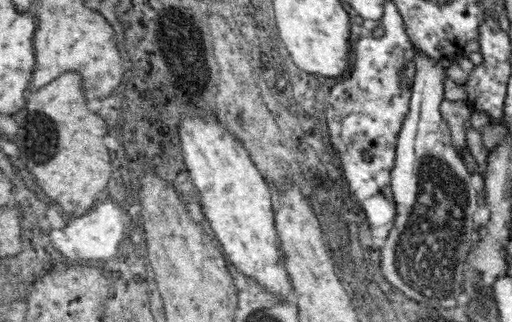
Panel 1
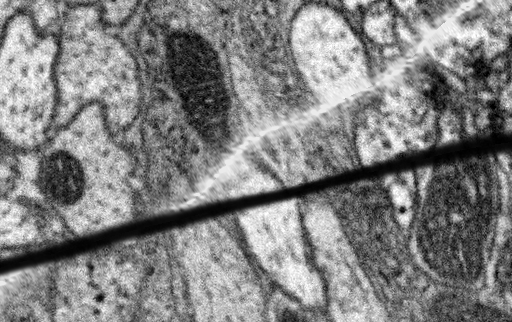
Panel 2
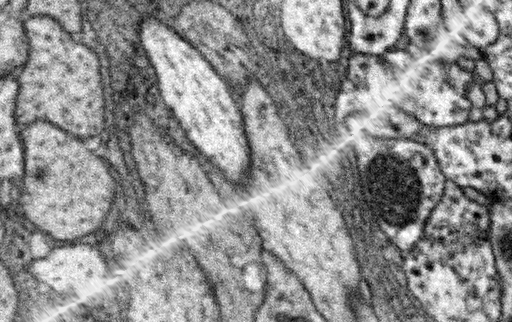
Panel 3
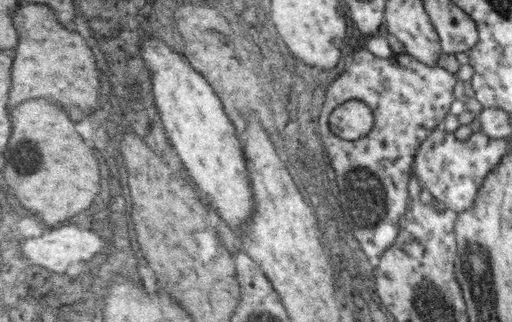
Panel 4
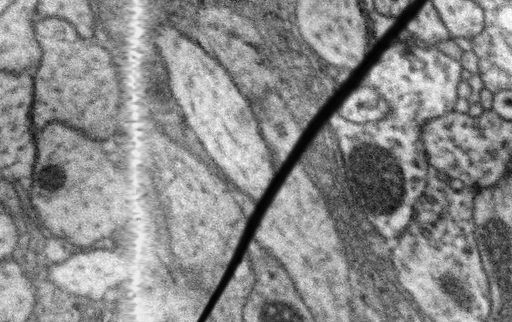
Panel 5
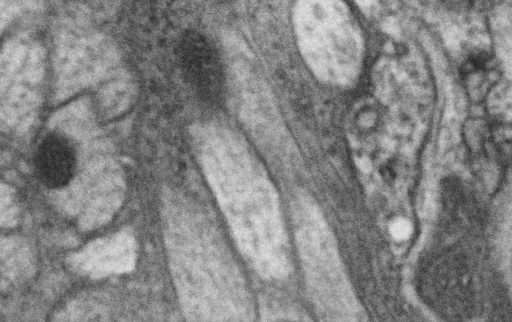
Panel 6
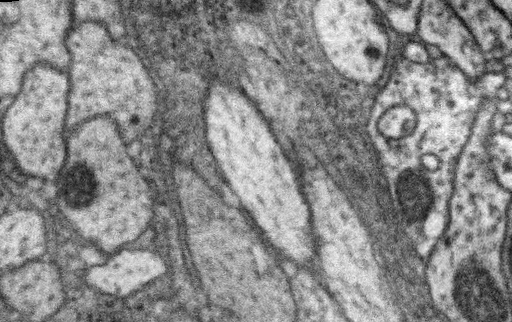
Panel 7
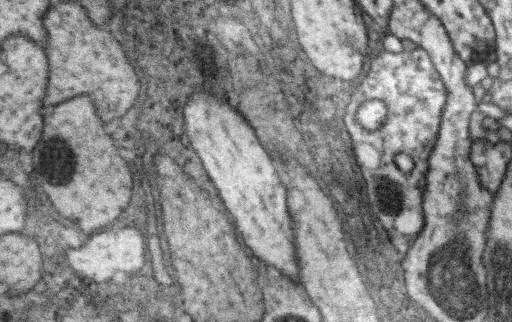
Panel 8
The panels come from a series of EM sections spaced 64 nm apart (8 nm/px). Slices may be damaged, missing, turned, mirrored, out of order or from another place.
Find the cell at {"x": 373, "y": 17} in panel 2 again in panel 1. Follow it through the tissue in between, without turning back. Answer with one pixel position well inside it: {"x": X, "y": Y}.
{"x": 369, "y": 2}

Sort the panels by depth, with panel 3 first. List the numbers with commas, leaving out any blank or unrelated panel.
3, 5, 4, 7, 8, 6, 1, 2

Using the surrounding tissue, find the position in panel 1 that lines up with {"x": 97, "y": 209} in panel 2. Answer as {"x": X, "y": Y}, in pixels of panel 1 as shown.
{"x": 75, "y": 166}

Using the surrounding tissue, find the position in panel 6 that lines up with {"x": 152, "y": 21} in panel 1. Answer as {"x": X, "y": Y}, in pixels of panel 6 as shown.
{"x": 171, "y": 40}

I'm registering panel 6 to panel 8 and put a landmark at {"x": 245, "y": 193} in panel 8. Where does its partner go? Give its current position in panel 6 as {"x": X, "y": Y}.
{"x": 239, "y": 198}

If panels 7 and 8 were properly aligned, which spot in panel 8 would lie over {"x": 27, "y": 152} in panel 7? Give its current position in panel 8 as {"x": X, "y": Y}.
{"x": 0, "y": 131}

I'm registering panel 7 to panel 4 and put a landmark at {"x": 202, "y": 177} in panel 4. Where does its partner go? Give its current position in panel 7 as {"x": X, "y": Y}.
{"x": 251, "y": 196}

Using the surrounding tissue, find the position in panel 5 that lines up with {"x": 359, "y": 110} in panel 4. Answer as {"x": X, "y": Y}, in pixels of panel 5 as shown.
{"x": 365, "y": 91}

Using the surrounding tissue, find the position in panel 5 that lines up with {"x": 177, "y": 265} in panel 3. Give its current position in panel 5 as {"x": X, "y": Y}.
{"x": 180, "y": 270}

